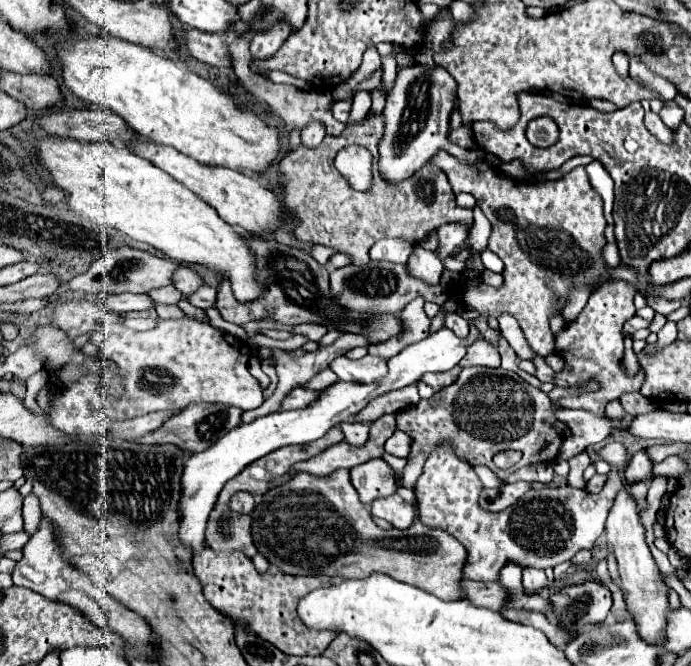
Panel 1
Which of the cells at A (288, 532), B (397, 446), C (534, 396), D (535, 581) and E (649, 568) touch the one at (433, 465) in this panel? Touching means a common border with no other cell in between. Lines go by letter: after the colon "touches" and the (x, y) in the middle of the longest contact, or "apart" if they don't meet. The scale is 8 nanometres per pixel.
A: touches (452, 536)
B: apart
C: touches (432, 451)
D: touches (533, 567)
E: touches (610, 508)

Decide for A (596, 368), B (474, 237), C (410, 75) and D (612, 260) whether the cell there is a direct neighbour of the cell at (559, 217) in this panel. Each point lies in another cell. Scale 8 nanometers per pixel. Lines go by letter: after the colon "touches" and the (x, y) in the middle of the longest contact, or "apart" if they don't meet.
A: touches (601, 284)
B: touches (488, 220)
C: touches (455, 158)
D: touches (602, 257)

